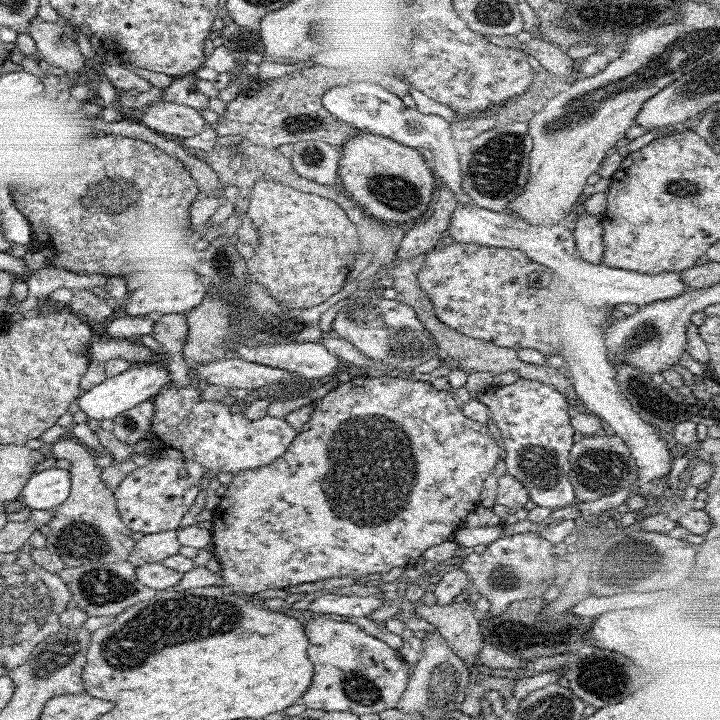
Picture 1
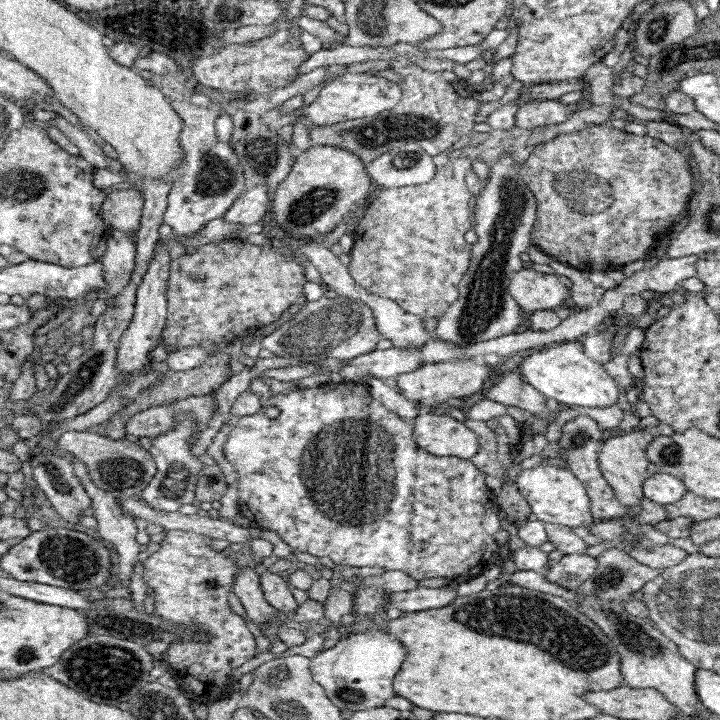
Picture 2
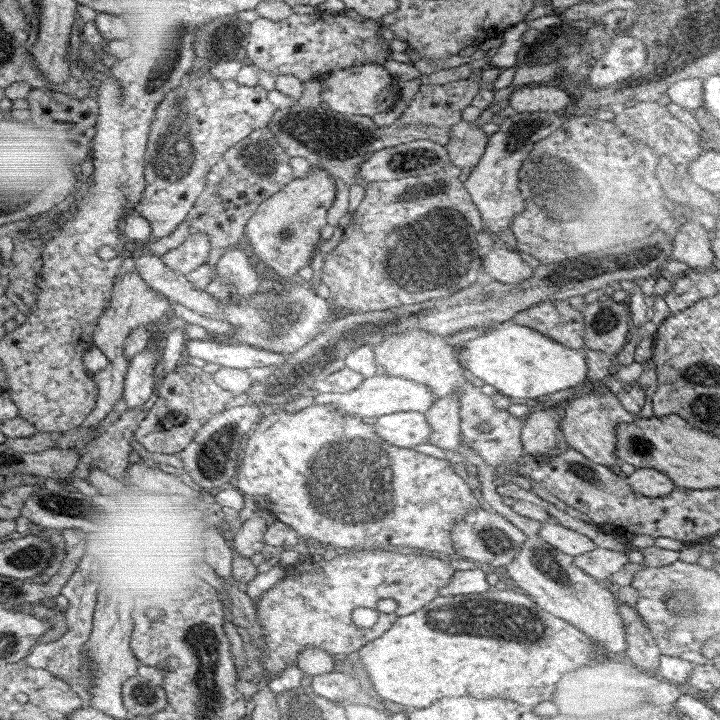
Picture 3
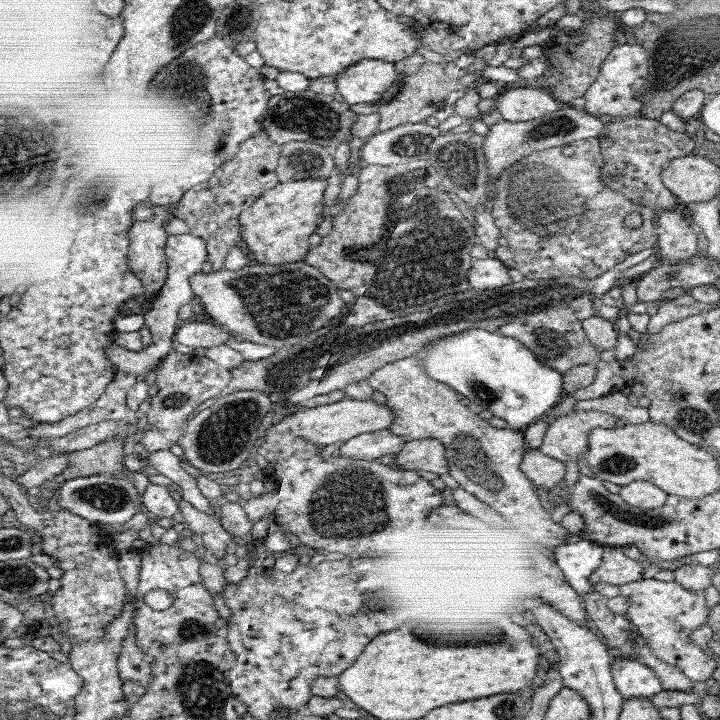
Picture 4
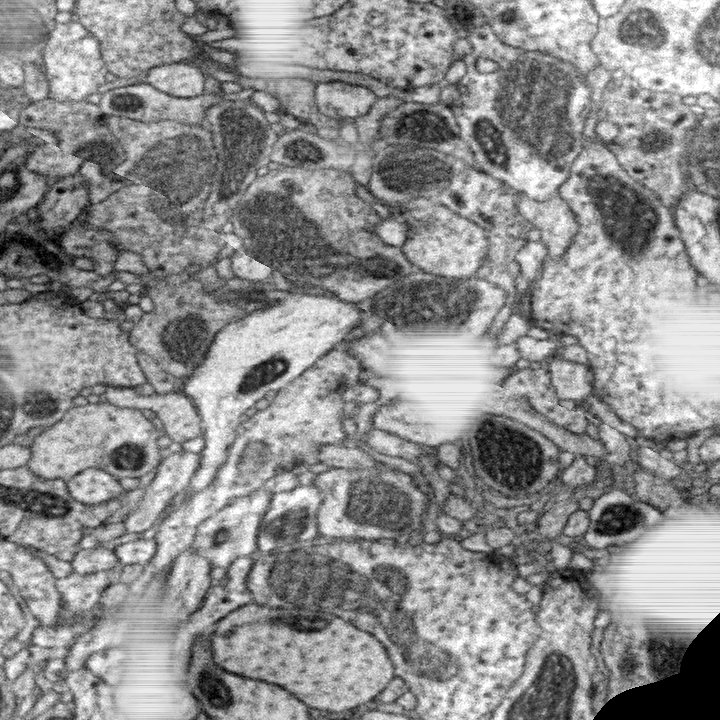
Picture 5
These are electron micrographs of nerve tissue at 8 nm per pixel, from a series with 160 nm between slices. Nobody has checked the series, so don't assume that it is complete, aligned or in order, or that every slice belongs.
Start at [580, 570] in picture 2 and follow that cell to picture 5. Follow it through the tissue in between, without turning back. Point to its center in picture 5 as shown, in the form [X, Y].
[97, 559]

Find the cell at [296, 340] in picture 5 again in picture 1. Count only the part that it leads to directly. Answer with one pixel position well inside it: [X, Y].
[118, 394]

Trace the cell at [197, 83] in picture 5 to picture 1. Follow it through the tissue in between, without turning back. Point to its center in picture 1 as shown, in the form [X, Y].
[171, 120]

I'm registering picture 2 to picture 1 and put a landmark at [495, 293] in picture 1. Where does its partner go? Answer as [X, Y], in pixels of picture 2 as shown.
[224, 293]

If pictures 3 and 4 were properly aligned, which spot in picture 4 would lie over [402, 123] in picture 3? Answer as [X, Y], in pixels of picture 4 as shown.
[407, 108]

